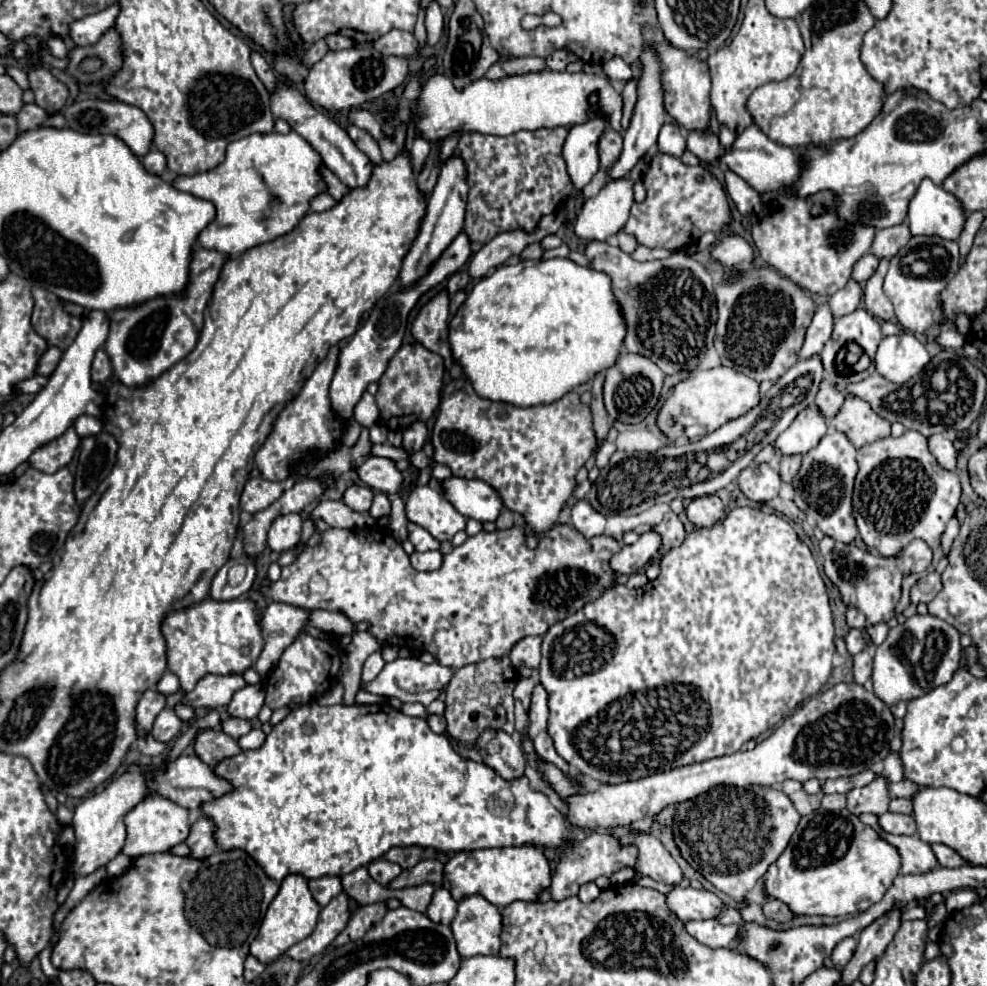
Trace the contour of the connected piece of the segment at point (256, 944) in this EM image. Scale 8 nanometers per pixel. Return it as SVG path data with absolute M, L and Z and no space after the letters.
M289 874L281 882L281 888L279 888L277 898L273 898L273 902L269 904L269 910L267 910L267 914L263 918L263 924L259 928L259 934L253 940L253 944L251 944L251 954L257 960L265 962L265 964L277 960L293 944L305 940L313 932L313 928L317 924L317 918L319 918L319 910L321 910L321 906L311 896L309 886L307 886L307 878L303 878L301 874Z

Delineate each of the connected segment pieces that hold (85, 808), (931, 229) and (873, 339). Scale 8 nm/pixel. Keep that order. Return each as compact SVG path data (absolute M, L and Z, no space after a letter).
M131 766L121 778L111 782L101 794L87 796L79 802L73 816L73 828L75 828L75 860L71 864L73 876L89 876L97 868L107 866L123 848L125 842L125 814L139 804L145 796L151 792L145 788L145 778L151 768L137 768Z
M925 178L915 192L913 200L909 202L909 228L911 234L925 234L925 236L939 236L947 240L957 240L963 224L965 214L961 210L959 200L945 192L941 186L933 184Z
M857 308L853 314L845 314L845 318L837 318L835 320L835 328L833 328L833 334L829 338L829 342L823 346L821 350L821 362L823 362L823 370L825 370L825 376L829 380L833 380L839 388L845 388L847 384L851 382L861 382L865 380L871 372L873 372L873 366L869 366L867 370L863 372L855 372L853 370L853 364L859 360L859 356L851 354L851 350L859 350L861 354L867 354L869 358L875 356L875 350L881 342L883 334L881 334L881 324L879 320L875 320L867 310L863 308Z

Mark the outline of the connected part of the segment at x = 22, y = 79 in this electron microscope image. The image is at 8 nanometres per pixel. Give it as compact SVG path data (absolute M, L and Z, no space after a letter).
M5 66L5 70L7 70L7 74L23 88L23 90L27 90L29 88L29 80L27 80L27 72L23 70L23 68L19 68L19 66Z

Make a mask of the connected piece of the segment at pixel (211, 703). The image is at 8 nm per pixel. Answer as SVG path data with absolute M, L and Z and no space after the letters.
M229 674L229 676L205 676L197 682L193 692L185 692L179 704L193 706L193 708L223 708L231 702L233 694L245 686L243 676Z

